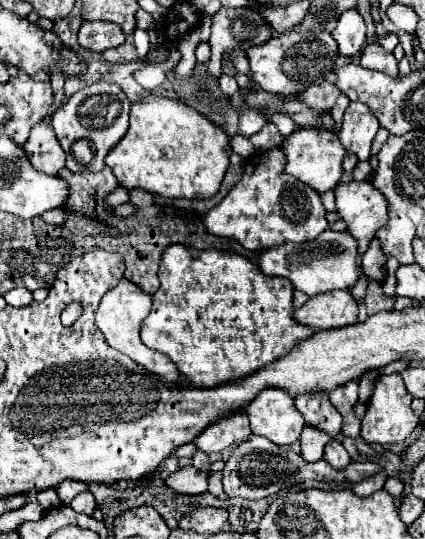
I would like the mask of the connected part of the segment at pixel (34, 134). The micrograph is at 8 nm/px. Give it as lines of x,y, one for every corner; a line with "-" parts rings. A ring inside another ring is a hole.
43,121
31,129
29,141
23,145
23,149
27,155
31,155
31,163
35,163
35,167
47,175
57,175
57,171
65,167
63,149
55,139
49,121

